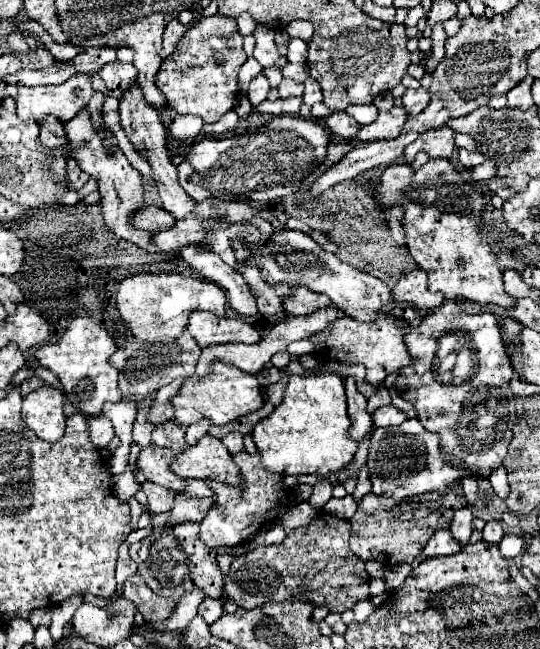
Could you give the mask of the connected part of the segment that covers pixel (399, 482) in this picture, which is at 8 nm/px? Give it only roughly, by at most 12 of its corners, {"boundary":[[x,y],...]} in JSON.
{"boundary":[[419,420],[375,428],[373,492],[445,492],[465,468],[445,462]]}

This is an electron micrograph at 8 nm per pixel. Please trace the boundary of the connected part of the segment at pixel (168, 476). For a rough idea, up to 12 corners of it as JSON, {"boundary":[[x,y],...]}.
{"boundary":[[161,446],[141,448],[137,466],[159,486],[181,492],[185,480],[173,474],[177,456]]}

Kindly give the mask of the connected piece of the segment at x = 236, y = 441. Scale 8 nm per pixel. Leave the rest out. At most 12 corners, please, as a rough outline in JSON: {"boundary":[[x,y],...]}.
{"boundary":[[241,432],[223,438],[231,454],[245,450]]}

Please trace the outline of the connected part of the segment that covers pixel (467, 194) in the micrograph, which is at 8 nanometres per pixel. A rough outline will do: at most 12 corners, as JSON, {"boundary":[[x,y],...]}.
{"boundary":[[449,160],[385,168],[375,198],[403,204],[431,292],[513,308],[483,194]]}

